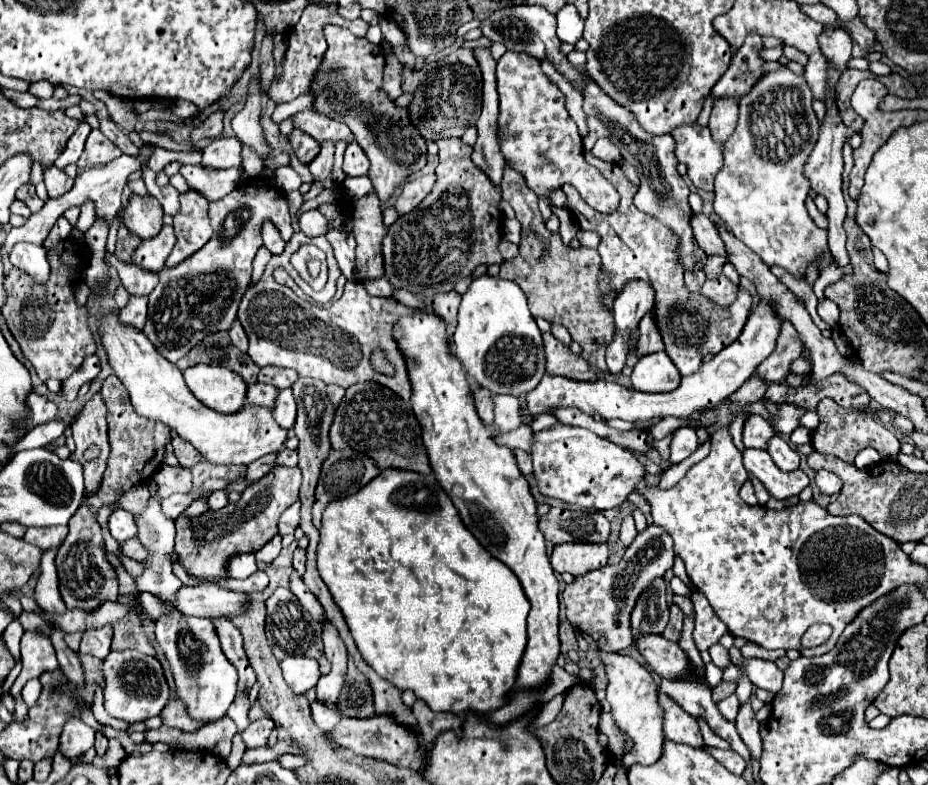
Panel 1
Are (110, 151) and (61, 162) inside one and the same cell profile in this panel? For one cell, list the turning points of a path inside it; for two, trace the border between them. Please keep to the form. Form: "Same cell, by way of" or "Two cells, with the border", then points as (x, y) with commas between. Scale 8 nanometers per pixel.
Two cells, with the border (76, 164), (85, 149), (85, 142), (92, 129)

